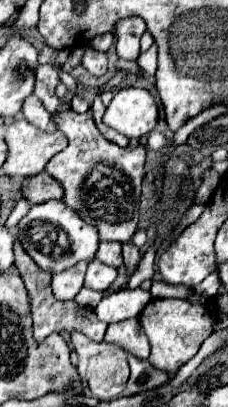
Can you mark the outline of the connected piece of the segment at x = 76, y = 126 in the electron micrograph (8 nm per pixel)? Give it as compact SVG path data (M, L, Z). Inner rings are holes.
M73 109L61 111L55 117L59 129L67 135L69 145L67 151L57 153L49 163L47 163L47 173L53 175L57 181L61 181L65 189L63 201L73 207L85 221L93 223L99 229L99 241L119 241L119 243L131 243L137 225L139 225L139 197L141 197L141 181L143 181L143 165L145 165L145 147L135 147L135 149L121 149L115 143L107 141L95 121L93 115L85 113L79 115Z

